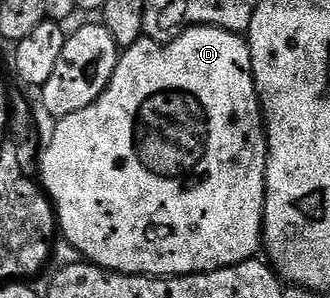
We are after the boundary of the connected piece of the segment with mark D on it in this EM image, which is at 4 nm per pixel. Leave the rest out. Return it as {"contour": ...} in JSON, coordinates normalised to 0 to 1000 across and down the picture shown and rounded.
{"contour":[[[567,91],[545,117],[527,121],[515,144],[476,144],[467,131],[427,128],[412,138],[412,151],[379,161],[361,181],[352,245],[339,272],[267,352],[267,366],[242,366],[242,379],[206,379],[206,393],[173,403],[148,443],[152,483],[136,483],[121,520],[121,611],[142,654],[152,658],[155,681],[164,685],[170,711],[170,762],[185,799],[203,802],[252,872],[270,876],[288,896],[318,896],[324,909],[355,909],[373,923],[452,923],[458,930],[512,930],[521,923],[603,923],[621,909],[652,909],[670,896],[700,896],[727,876],[752,876],[785,852],[794,812],[794,748],[803,742],[806,701],[806,570],[812,567],[812,473],[806,470],[806,406],[794,393],[794,346],[782,332],[782,302],[770,282],[770,248],[764,245],[764,178],[755,141],[724,107],[682,104],[664,91]]]}

